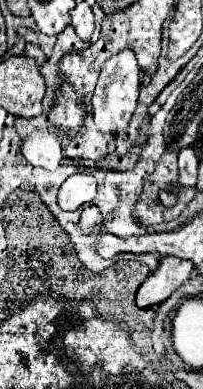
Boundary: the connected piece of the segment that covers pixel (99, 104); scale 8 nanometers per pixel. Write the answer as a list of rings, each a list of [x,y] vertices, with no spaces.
[[[123,49],[103,63],[93,97],[91,97],[91,109],[99,131],[115,135],[129,127],[129,119],[135,111],[137,97],[139,97],[139,75],[141,75],[141,69],[137,65],[133,49]]]

